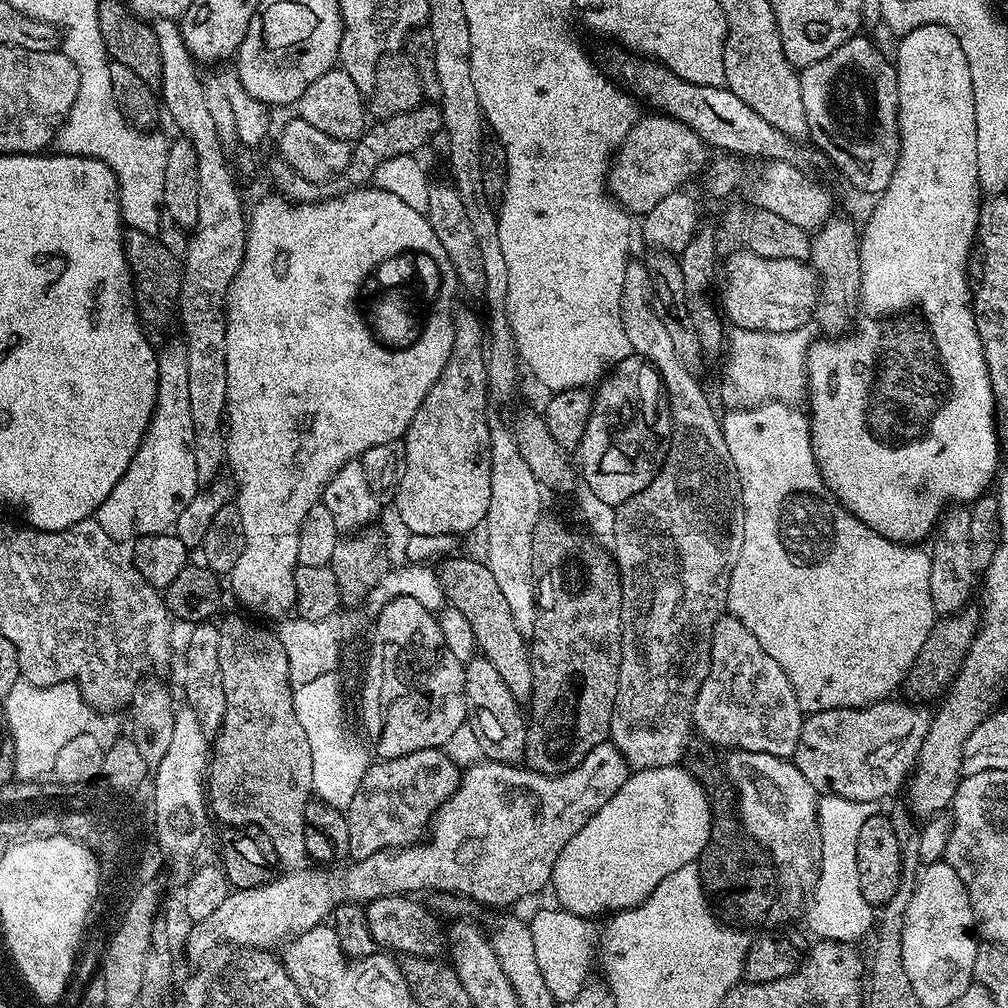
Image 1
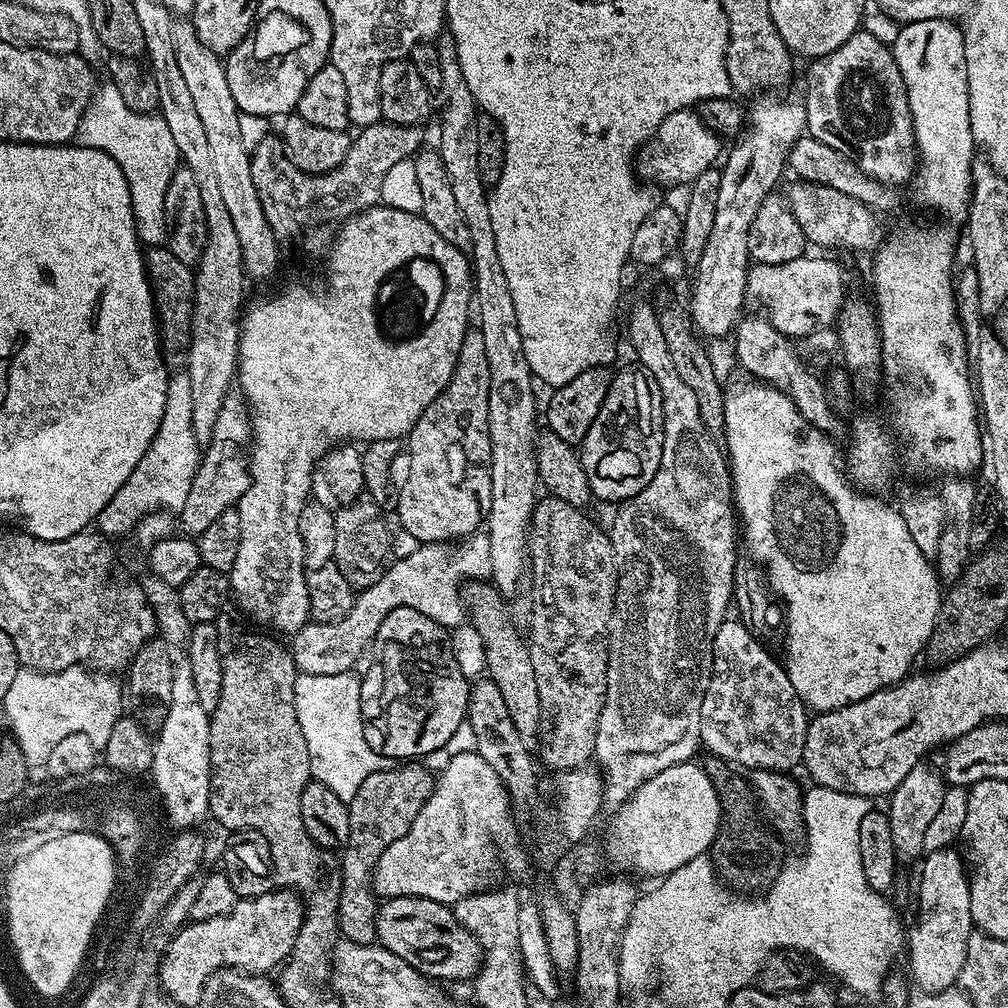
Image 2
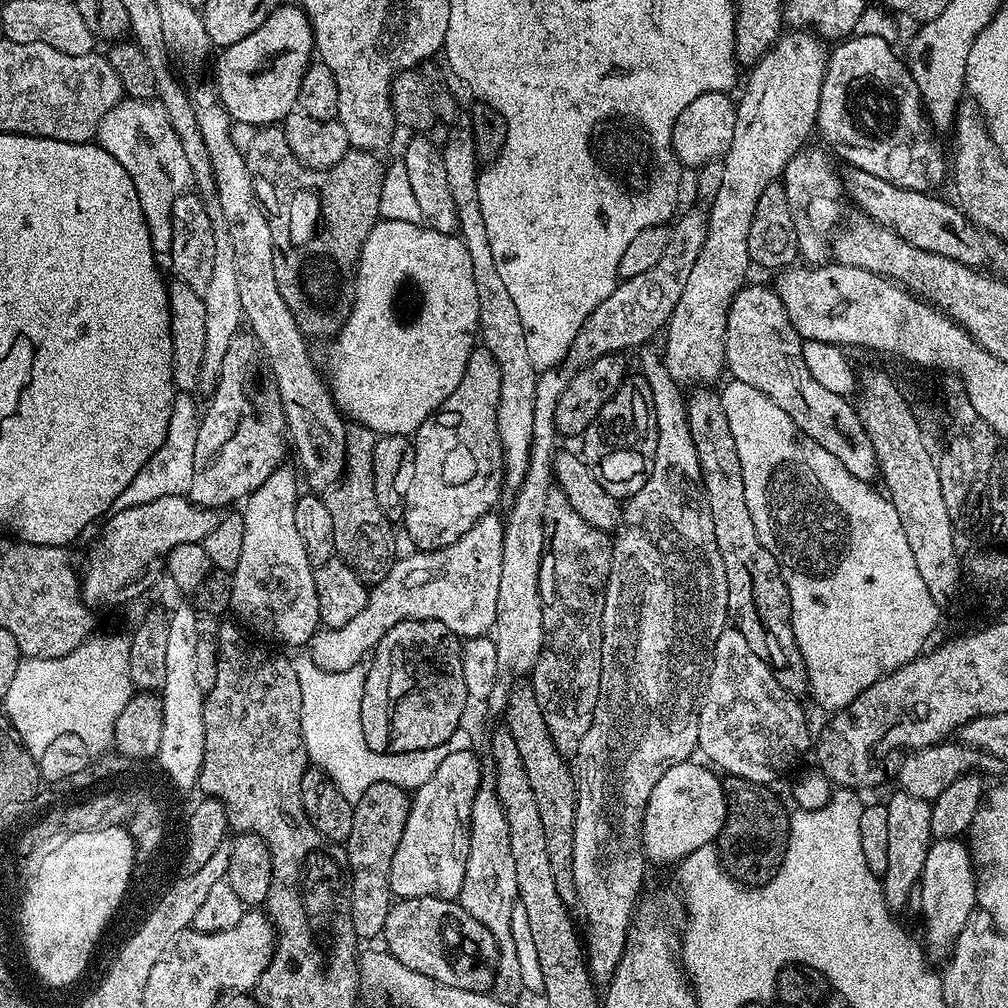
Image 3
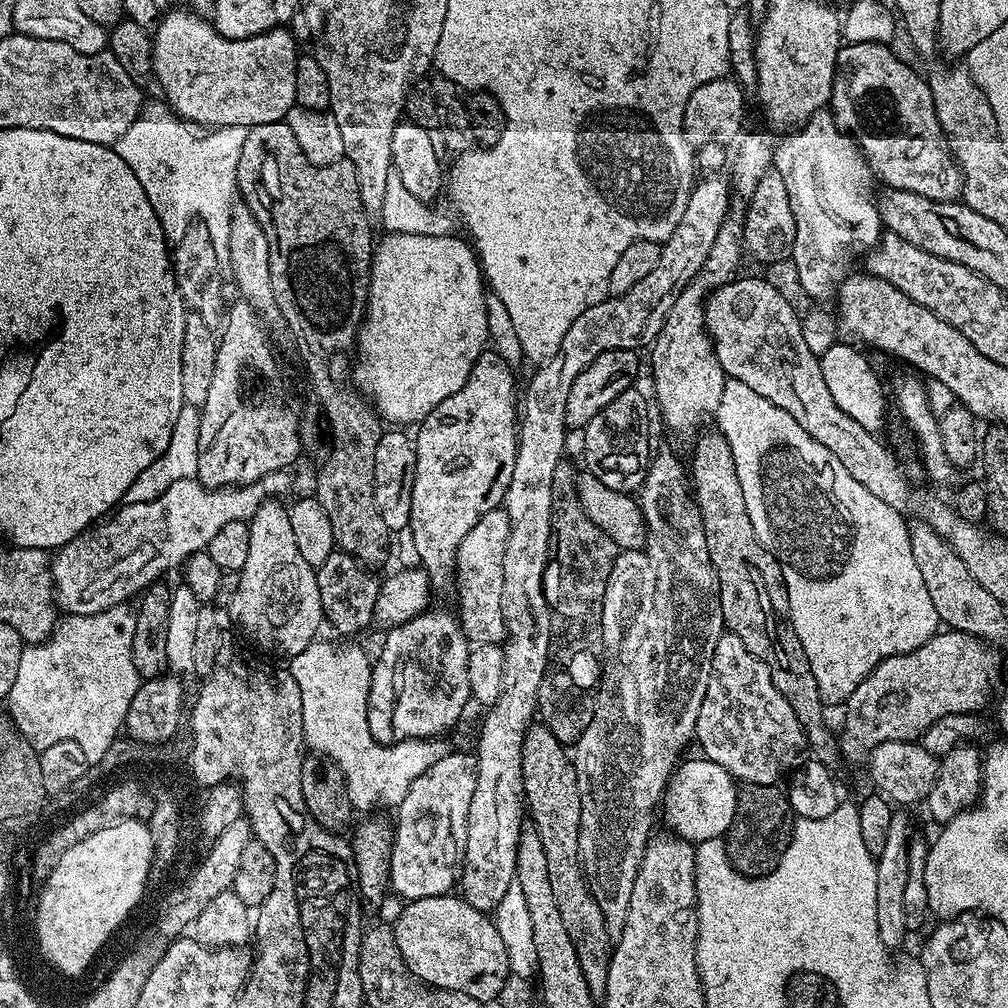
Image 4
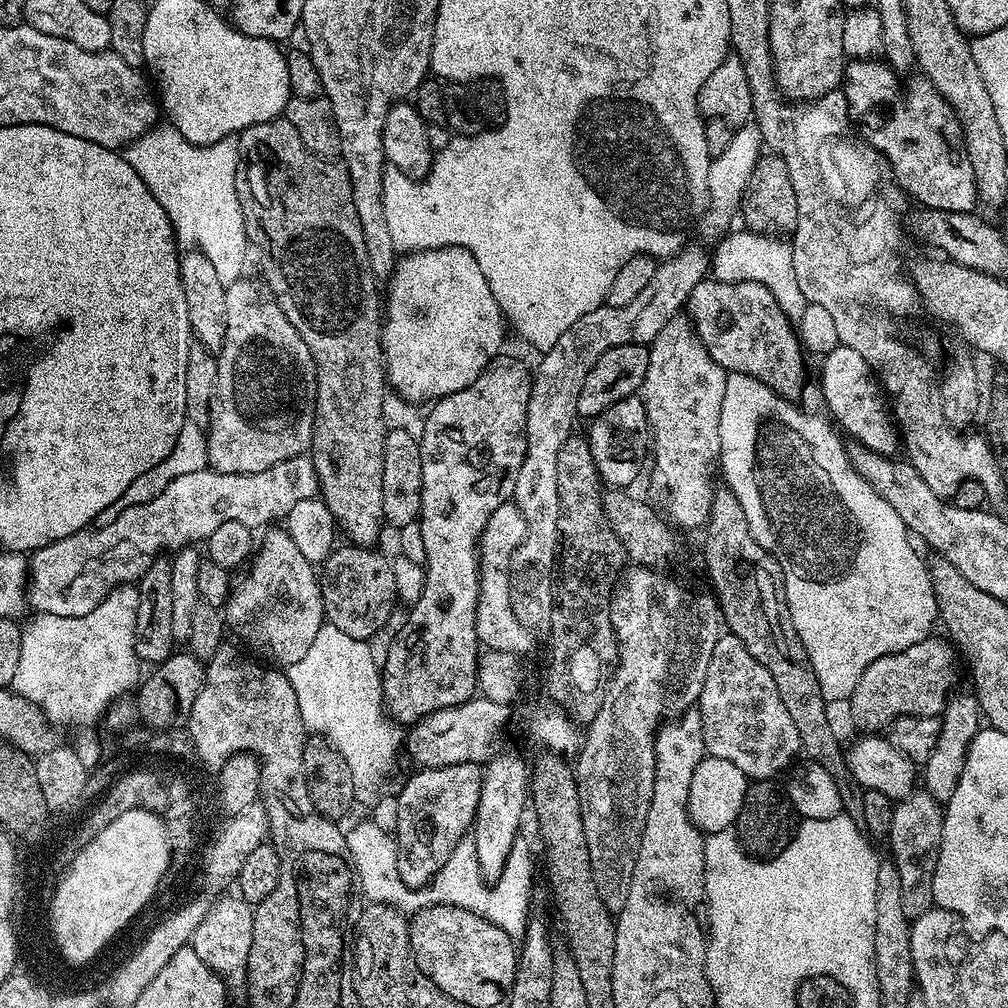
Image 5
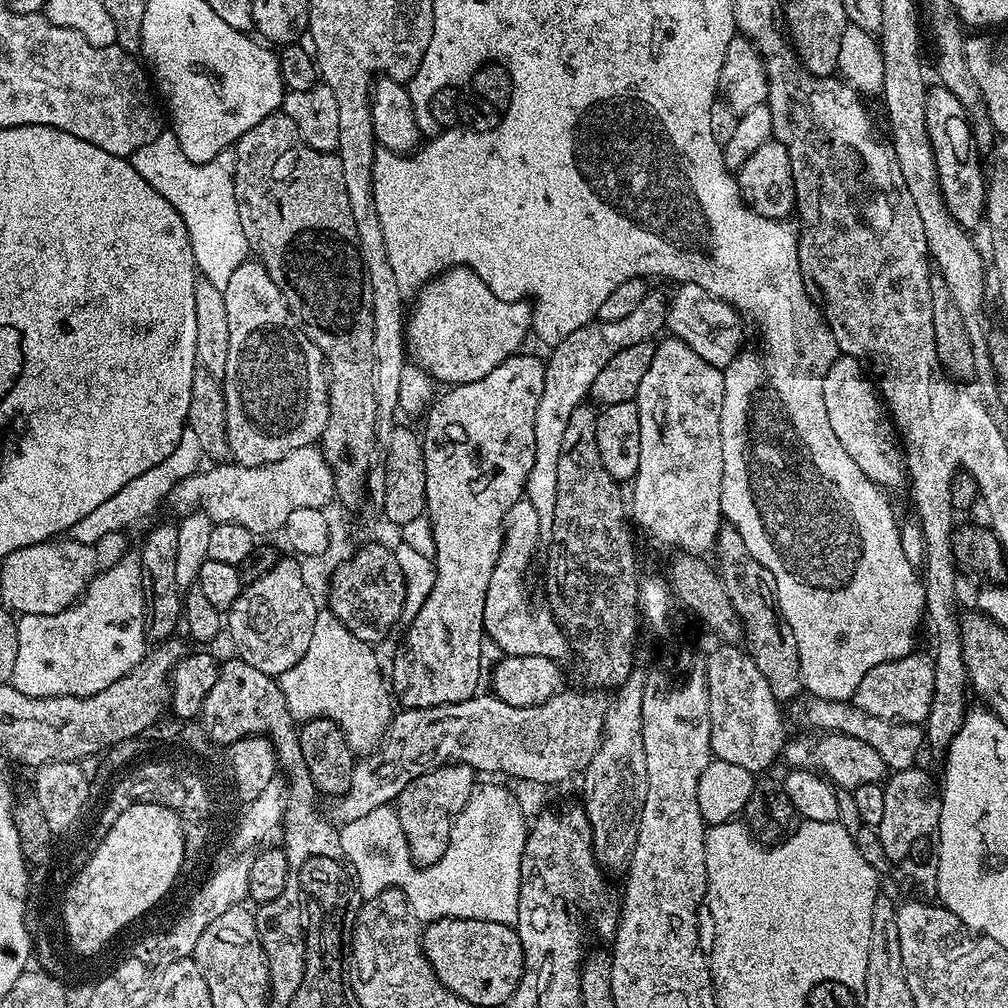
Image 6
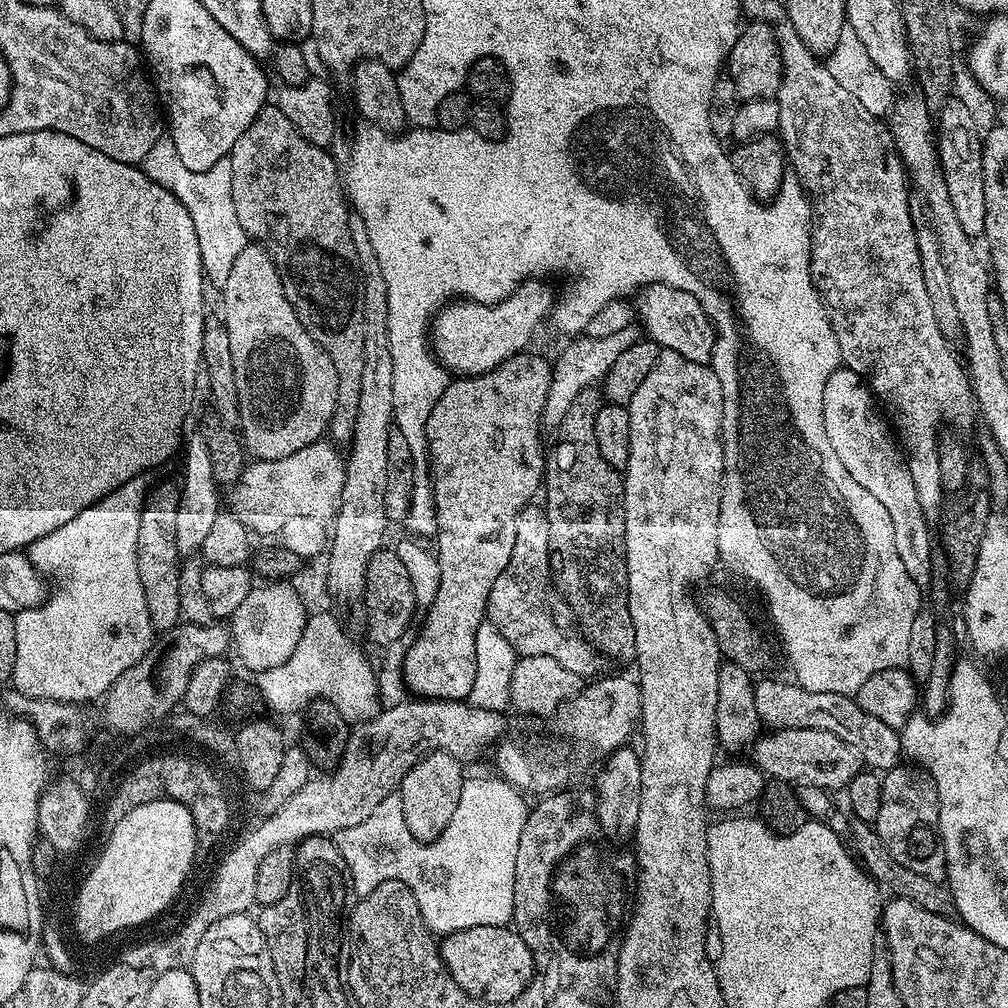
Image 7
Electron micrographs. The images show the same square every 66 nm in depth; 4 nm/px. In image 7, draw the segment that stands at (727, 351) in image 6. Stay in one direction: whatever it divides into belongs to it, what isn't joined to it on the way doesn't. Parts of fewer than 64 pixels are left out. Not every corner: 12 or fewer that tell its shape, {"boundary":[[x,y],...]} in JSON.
{"boundary":[[649,283],[634,300],[647,339],[708,364],[712,320],[681,288]]}

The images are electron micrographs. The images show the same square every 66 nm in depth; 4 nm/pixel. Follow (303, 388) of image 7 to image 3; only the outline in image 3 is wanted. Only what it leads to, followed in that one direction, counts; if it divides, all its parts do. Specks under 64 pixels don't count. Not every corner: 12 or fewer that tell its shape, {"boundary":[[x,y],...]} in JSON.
{"boundary":[[237,334],[200,418],[199,508],[247,501],[285,463],[284,408]]}

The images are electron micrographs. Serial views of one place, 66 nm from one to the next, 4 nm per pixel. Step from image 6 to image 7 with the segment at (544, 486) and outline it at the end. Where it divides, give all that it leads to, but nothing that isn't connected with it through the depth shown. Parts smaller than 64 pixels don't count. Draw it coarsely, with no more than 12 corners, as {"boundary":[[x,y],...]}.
{"boundary":[[630,326],[568,342],[550,368],[543,427],[557,428],[641,339]]}

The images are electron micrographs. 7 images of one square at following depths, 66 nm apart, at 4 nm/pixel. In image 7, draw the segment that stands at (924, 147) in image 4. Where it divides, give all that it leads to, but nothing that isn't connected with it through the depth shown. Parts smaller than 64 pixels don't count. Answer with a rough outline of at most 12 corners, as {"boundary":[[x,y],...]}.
{"boundary":[[968,104],[938,113],[938,153],[962,230],[984,236],[982,128]]}

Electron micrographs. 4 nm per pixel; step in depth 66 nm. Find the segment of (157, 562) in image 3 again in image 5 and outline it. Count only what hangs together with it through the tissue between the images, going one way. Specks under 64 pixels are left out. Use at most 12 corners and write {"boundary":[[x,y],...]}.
{"boundary":[[307,455],[211,467],[31,553],[27,603],[90,614],[222,522],[254,530],[316,496]]}

